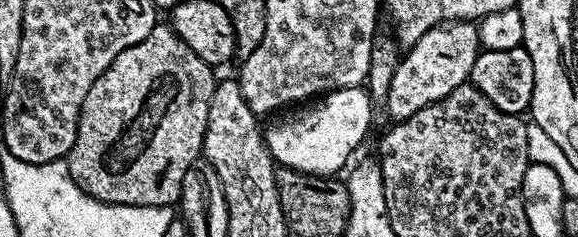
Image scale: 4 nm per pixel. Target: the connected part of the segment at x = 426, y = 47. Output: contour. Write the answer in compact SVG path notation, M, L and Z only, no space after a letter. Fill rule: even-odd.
M445 21L426 31L426 35L422 35L422 39L418 39L418 43L401 56L392 85L386 90L391 120L408 121L410 115L422 111L422 107L438 103L438 99L465 84L472 76L480 48L480 30L470 21Z

